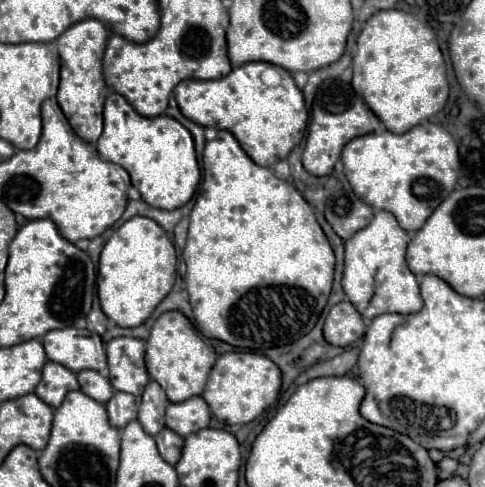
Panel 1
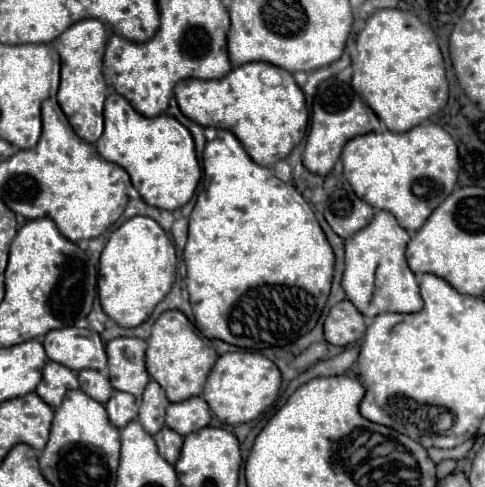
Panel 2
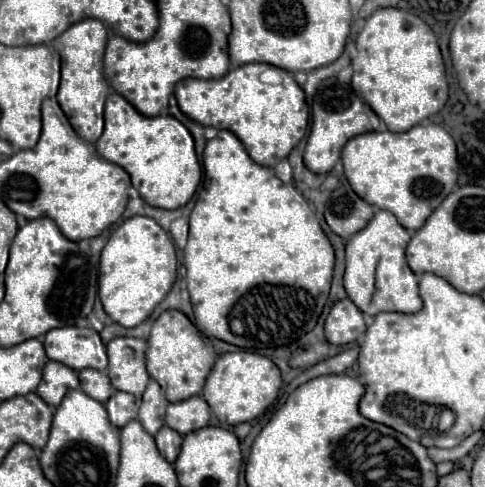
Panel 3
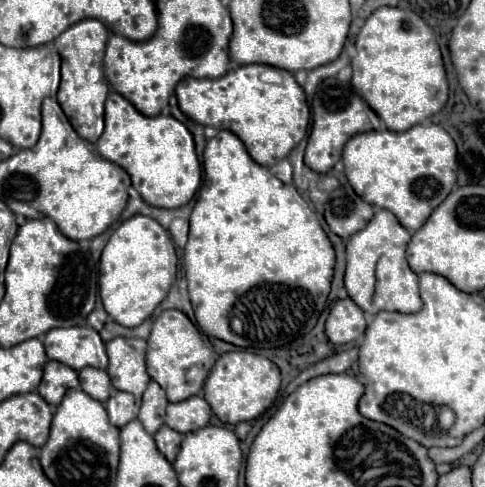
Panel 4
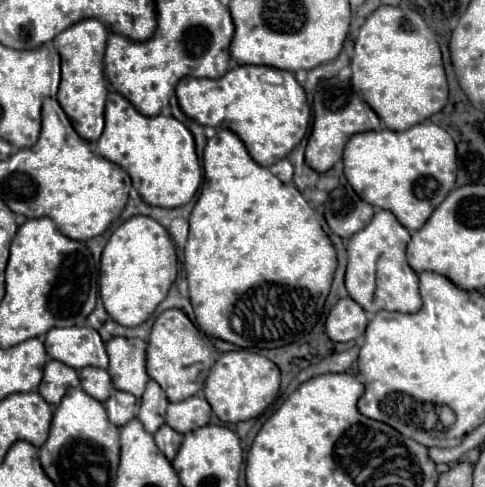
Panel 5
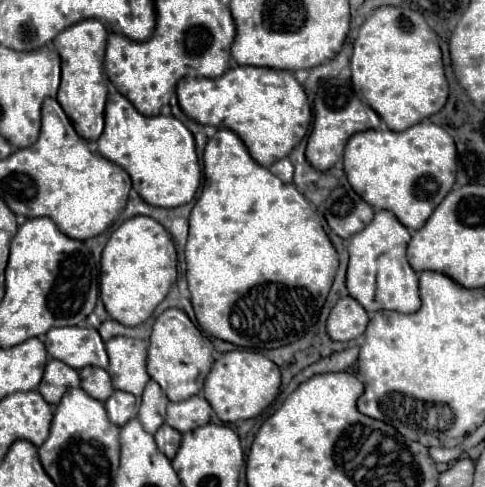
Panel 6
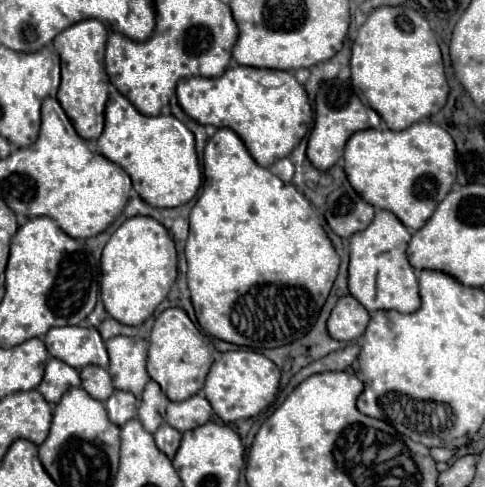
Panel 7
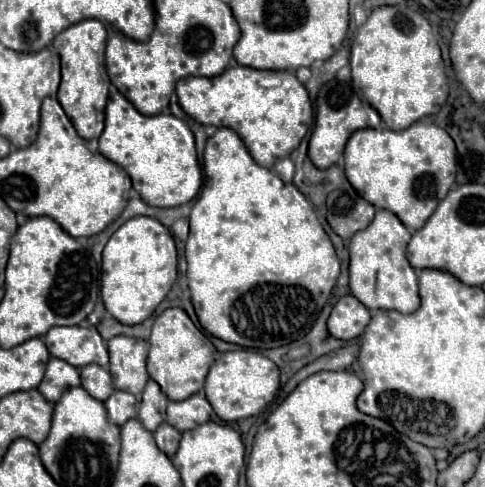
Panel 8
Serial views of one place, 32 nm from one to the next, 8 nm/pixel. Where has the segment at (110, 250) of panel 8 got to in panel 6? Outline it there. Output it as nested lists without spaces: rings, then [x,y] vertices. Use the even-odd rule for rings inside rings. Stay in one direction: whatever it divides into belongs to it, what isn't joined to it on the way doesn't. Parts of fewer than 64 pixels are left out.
[[[148,216],[128,218],[118,230],[112,232],[108,244],[102,250],[102,280],[100,280],[100,298],[106,306],[106,312],[124,326],[138,326],[154,314],[154,308],[166,298],[170,286],[176,280],[176,248],[166,232],[166,228]]]

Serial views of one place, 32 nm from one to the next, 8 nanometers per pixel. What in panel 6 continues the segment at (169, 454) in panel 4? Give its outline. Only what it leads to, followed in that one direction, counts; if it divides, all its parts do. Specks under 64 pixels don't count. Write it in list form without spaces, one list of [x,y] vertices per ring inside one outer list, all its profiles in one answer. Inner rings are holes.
[[[162,424],[158,428],[158,432],[154,434],[154,440],[156,440],[156,446],[160,448],[160,452],[164,452],[170,460],[174,458],[174,454],[178,452],[180,448],[180,440],[182,440],[182,434],[174,428],[170,428],[168,424]]]

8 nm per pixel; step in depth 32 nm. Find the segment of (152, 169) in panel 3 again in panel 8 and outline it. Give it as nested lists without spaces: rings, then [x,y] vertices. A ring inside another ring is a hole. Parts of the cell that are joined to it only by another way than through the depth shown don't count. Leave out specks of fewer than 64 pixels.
[[[114,86],[106,104],[106,128],[98,138],[98,150],[130,174],[134,190],[150,206],[170,208],[186,204],[197,196],[203,184],[195,137],[188,124],[172,114],[140,114]]]

